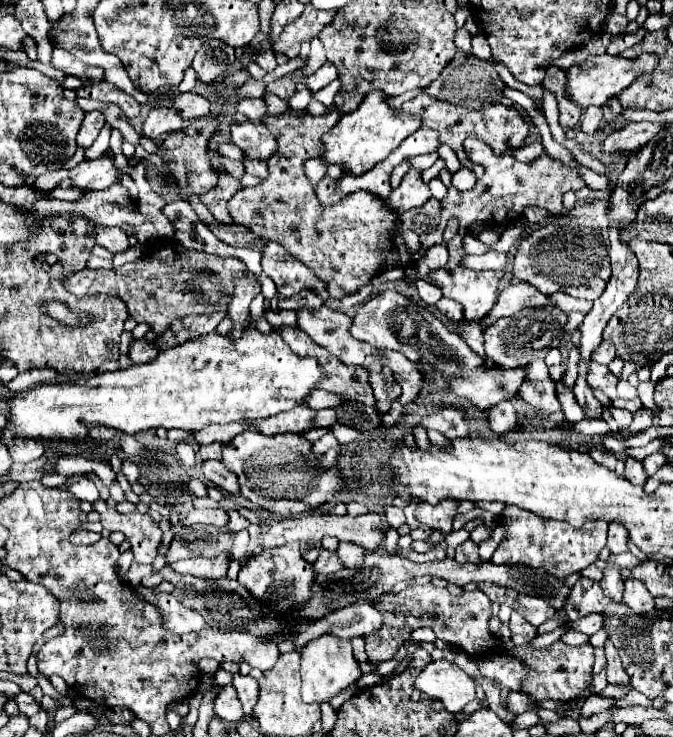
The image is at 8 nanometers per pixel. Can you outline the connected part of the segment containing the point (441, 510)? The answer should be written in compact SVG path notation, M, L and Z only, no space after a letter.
M442 501L438 505L420 503L414 511L414 517L434 529L440 529L444 535L452 531L452 501Z

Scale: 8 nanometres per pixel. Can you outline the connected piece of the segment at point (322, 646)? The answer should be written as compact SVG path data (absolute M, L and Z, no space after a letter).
M322 635L308 643L302 653L302 699L304 703L324 703L330 701L330 697L338 695L340 691L348 689L354 685L360 677L362 671L358 667L356 657L352 655L352 645L346 639L338 639L334 635Z

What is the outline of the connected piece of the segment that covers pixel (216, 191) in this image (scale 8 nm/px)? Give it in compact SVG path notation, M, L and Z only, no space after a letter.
M222 171L222 175L218 177L218 183L214 185L214 189L210 189L208 193L202 193L200 199L202 199L202 203L206 203L206 205L212 203L212 201L220 201L220 199L228 201L230 197L234 197L234 191L238 191L238 187L242 187L240 179L236 179L234 175Z

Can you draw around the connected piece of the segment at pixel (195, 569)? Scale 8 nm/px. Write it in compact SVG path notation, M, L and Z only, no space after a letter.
M222 553L222 555L212 557L212 559L197 556L190 559L178 560L176 563L172 563L170 567L176 573L188 573L188 575L202 577L202 579L220 579L220 577L226 577L228 565L230 565L230 555Z

